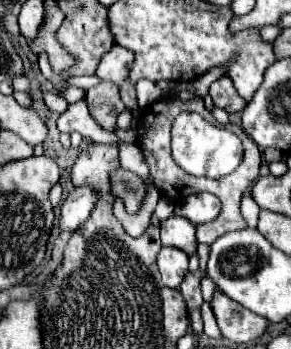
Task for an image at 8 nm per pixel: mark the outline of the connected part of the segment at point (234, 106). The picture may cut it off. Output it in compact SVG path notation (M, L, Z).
M222 76L220 80L212 82L210 86L210 96L214 100L214 106L226 110L228 114L240 112L244 110L246 102L242 102L242 98L238 98L238 92L234 90L234 84L230 82L228 76Z

